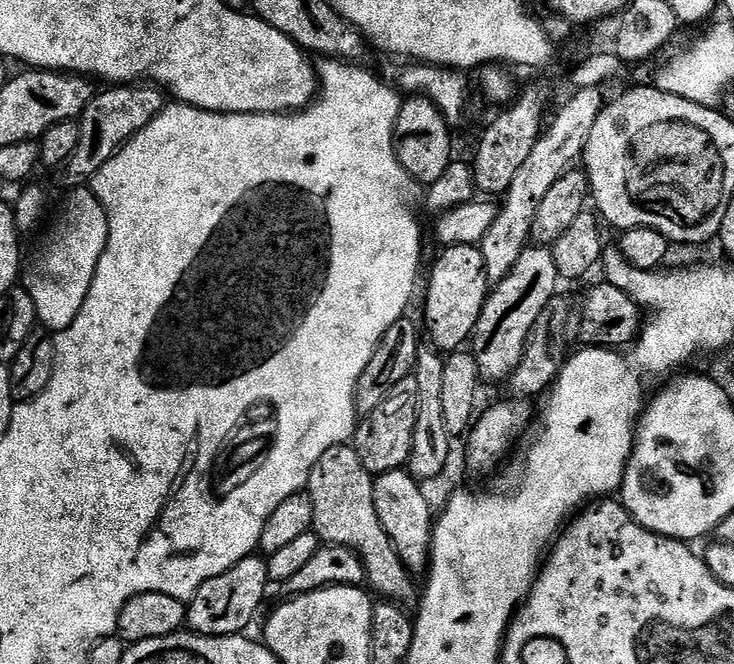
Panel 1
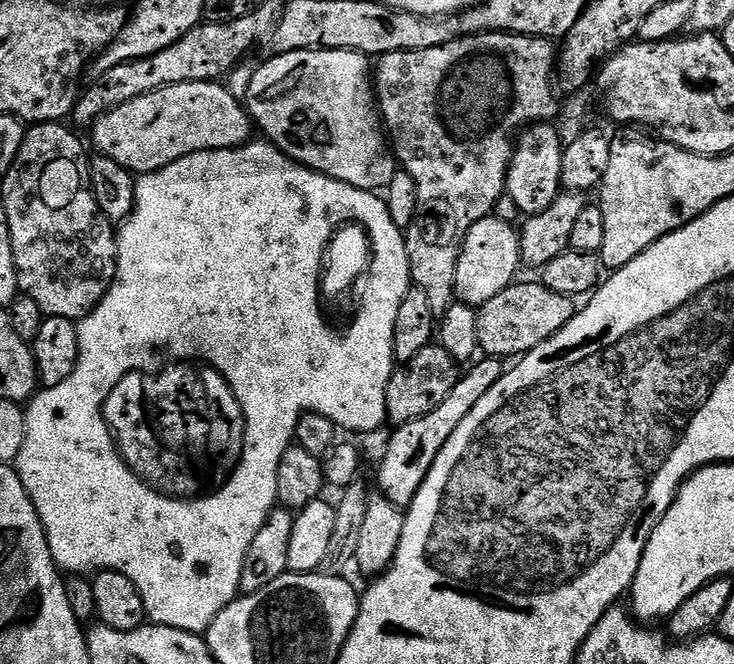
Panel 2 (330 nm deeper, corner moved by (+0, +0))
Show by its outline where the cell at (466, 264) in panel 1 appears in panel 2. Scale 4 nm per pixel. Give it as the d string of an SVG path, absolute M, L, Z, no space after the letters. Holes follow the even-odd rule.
M495 214L474 222L460 247L456 275L457 301L473 306L490 302L490 298L502 294L502 290L514 283L519 268L522 268L519 231L513 225L502 222Z

